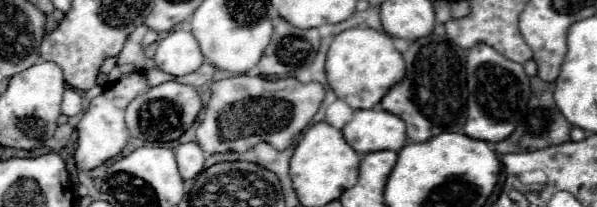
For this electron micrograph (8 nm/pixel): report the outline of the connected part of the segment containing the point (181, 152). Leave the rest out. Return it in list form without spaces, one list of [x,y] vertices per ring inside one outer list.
[[[181,144],[175,150],[179,174],[183,178],[195,178],[199,172],[205,170],[205,152],[199,148],[199,144]]]

